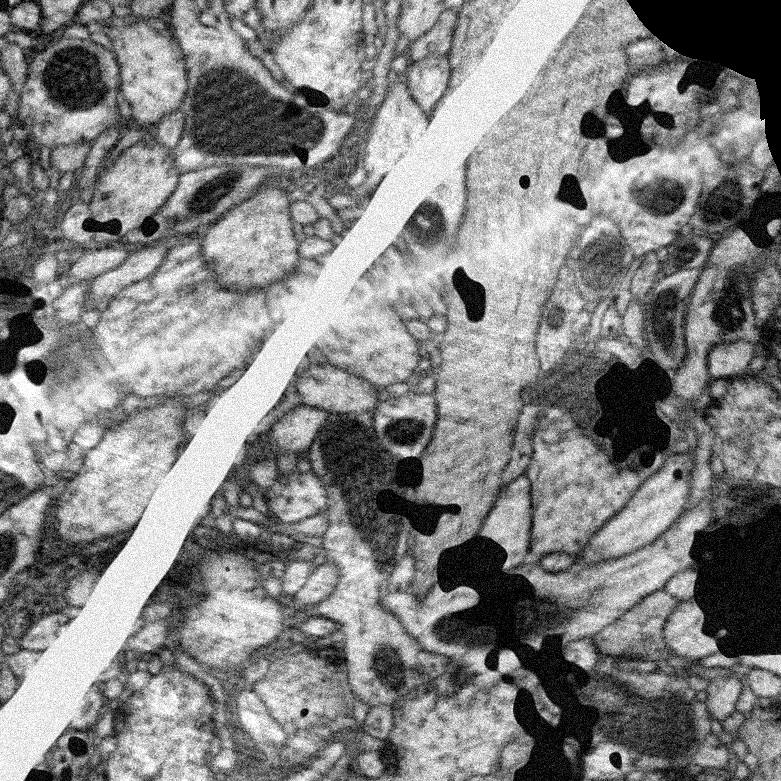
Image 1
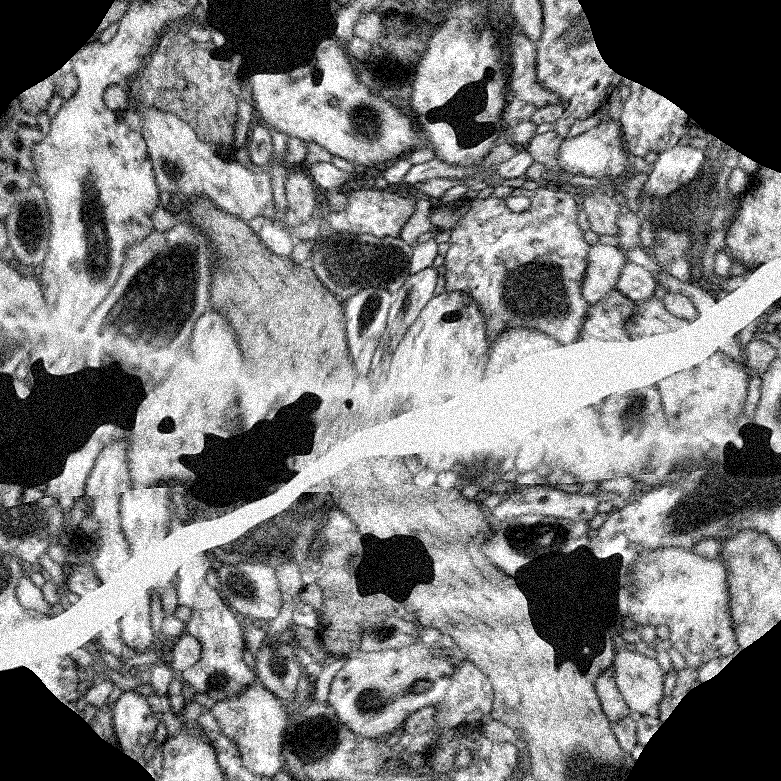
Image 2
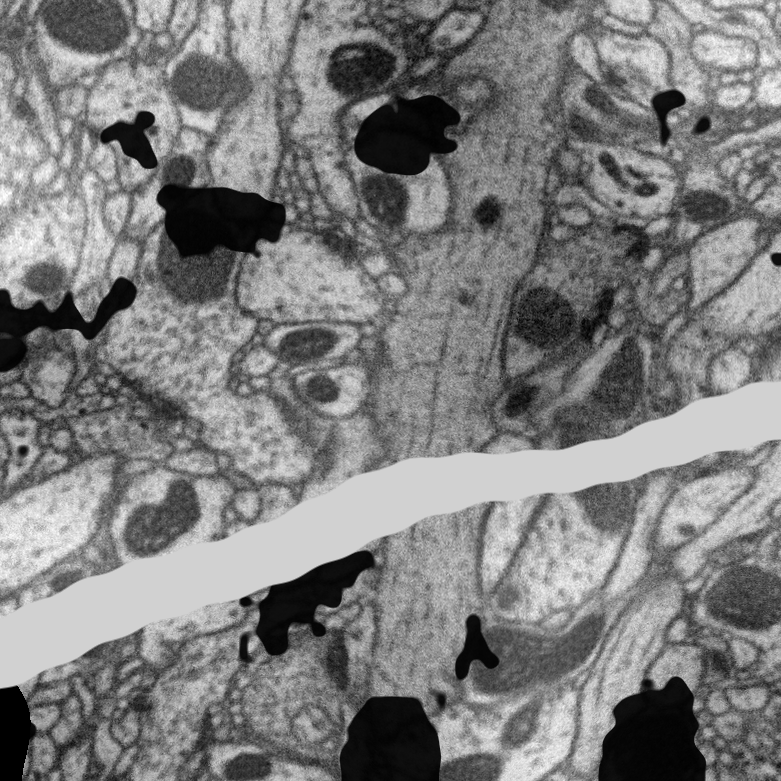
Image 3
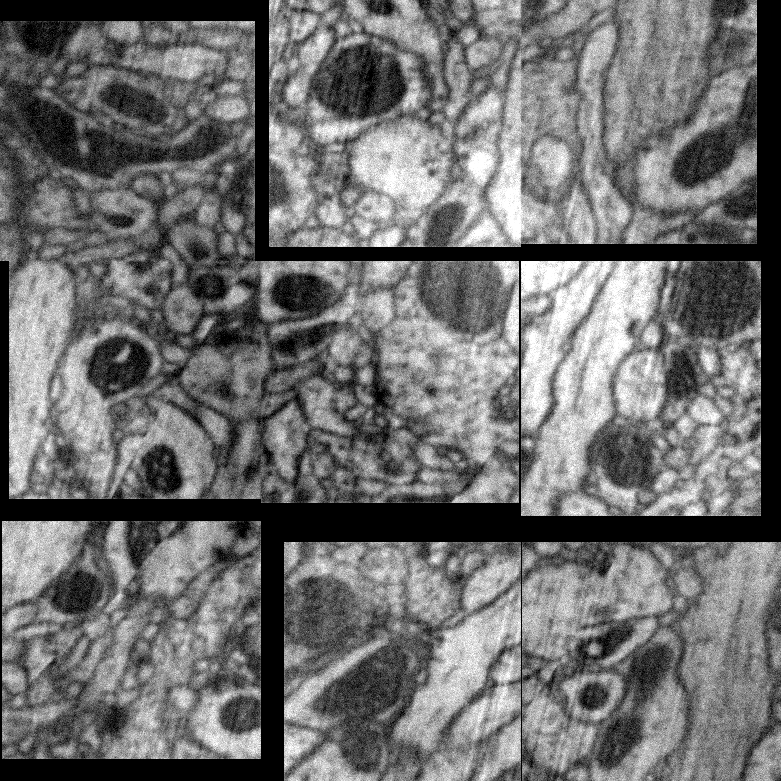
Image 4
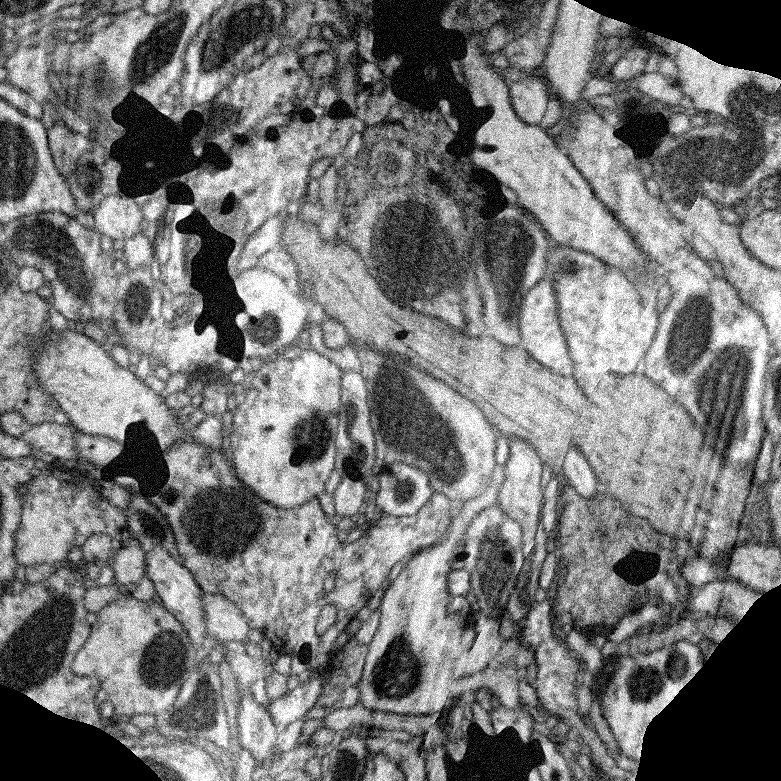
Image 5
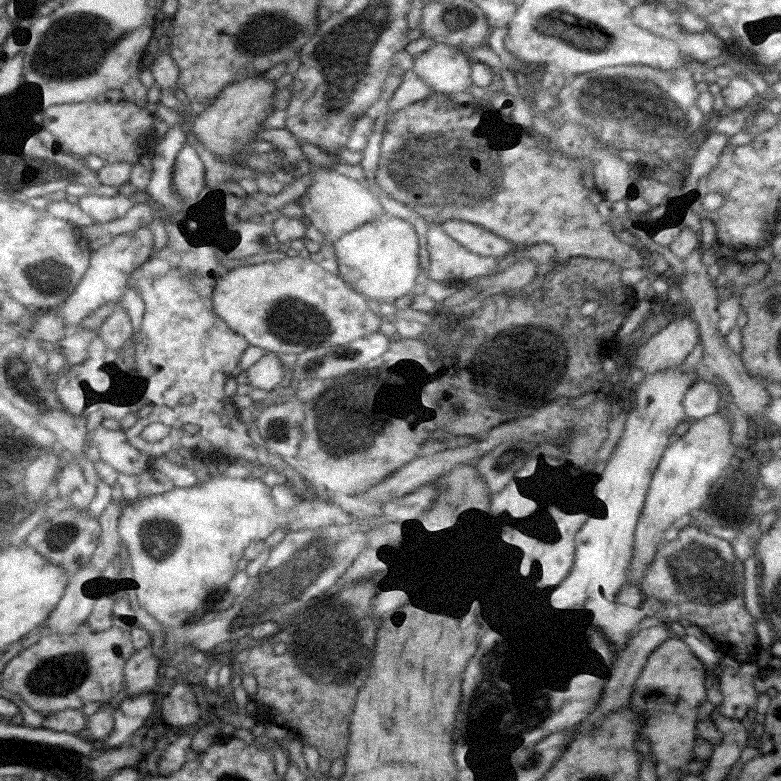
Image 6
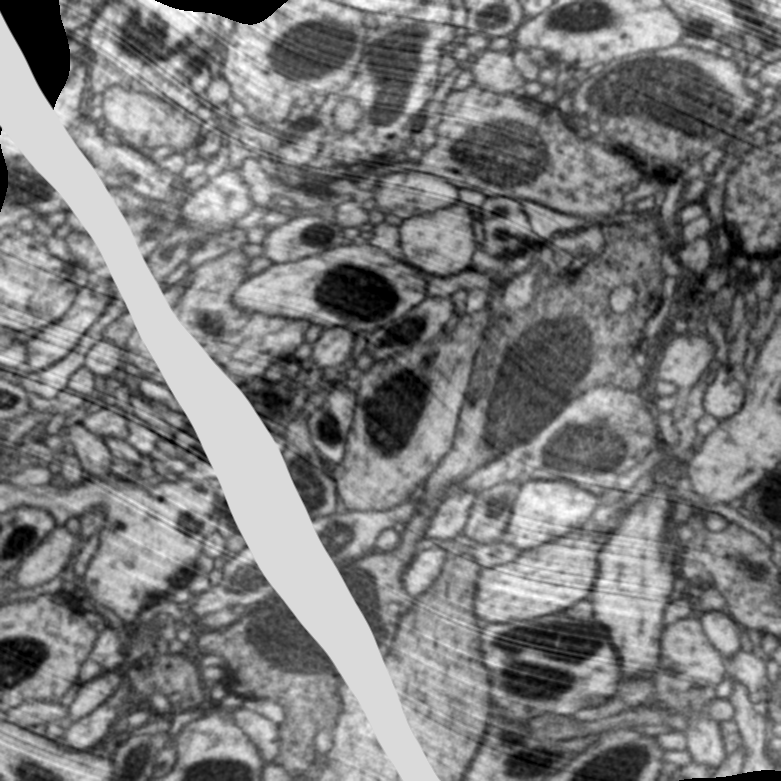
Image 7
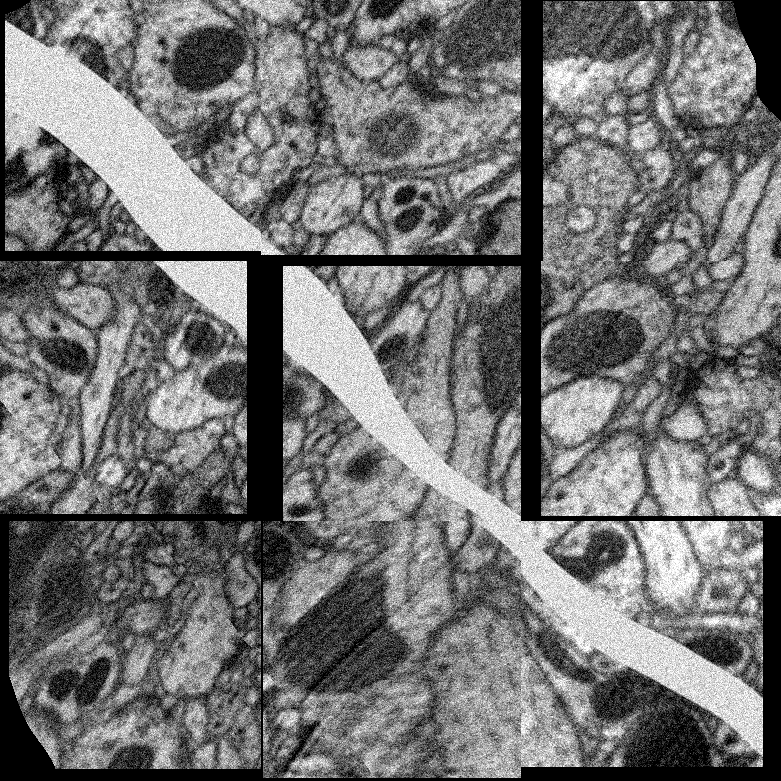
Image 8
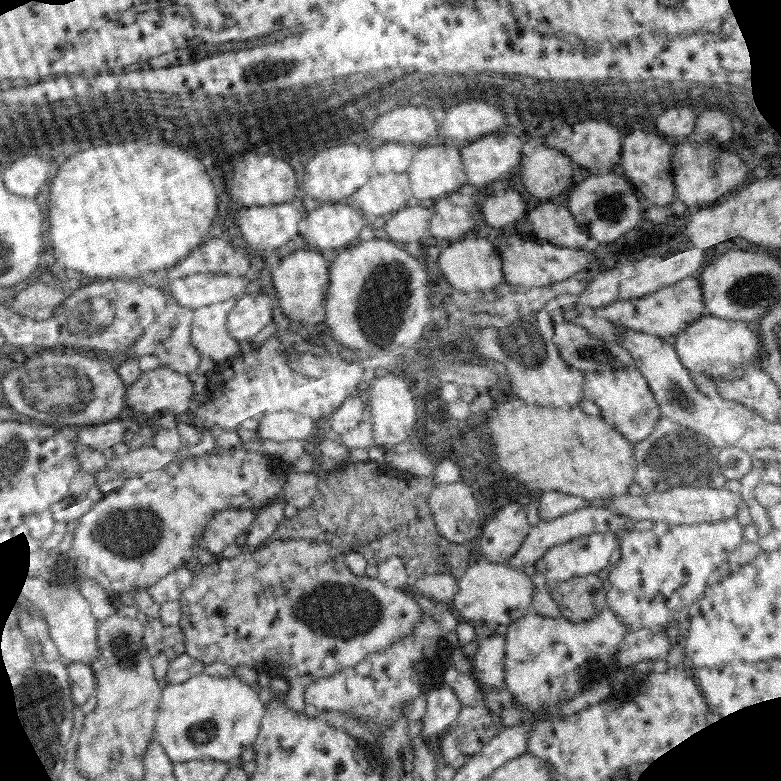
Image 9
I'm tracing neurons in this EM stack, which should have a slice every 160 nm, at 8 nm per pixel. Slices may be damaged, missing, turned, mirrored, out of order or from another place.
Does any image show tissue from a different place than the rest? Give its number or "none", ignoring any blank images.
9

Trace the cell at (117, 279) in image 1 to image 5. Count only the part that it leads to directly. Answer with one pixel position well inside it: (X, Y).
(225, 620)

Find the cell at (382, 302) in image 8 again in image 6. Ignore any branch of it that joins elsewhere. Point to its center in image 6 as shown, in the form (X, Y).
(380, 263)

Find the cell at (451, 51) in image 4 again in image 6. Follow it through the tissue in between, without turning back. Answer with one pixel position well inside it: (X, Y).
(183, 346)

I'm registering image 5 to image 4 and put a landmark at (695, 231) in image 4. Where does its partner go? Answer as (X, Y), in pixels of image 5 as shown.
(780, 482)

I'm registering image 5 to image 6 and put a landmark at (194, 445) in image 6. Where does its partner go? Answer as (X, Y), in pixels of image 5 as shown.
(343, 614)

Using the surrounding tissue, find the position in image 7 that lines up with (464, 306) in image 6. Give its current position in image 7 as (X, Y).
(518, 274)

